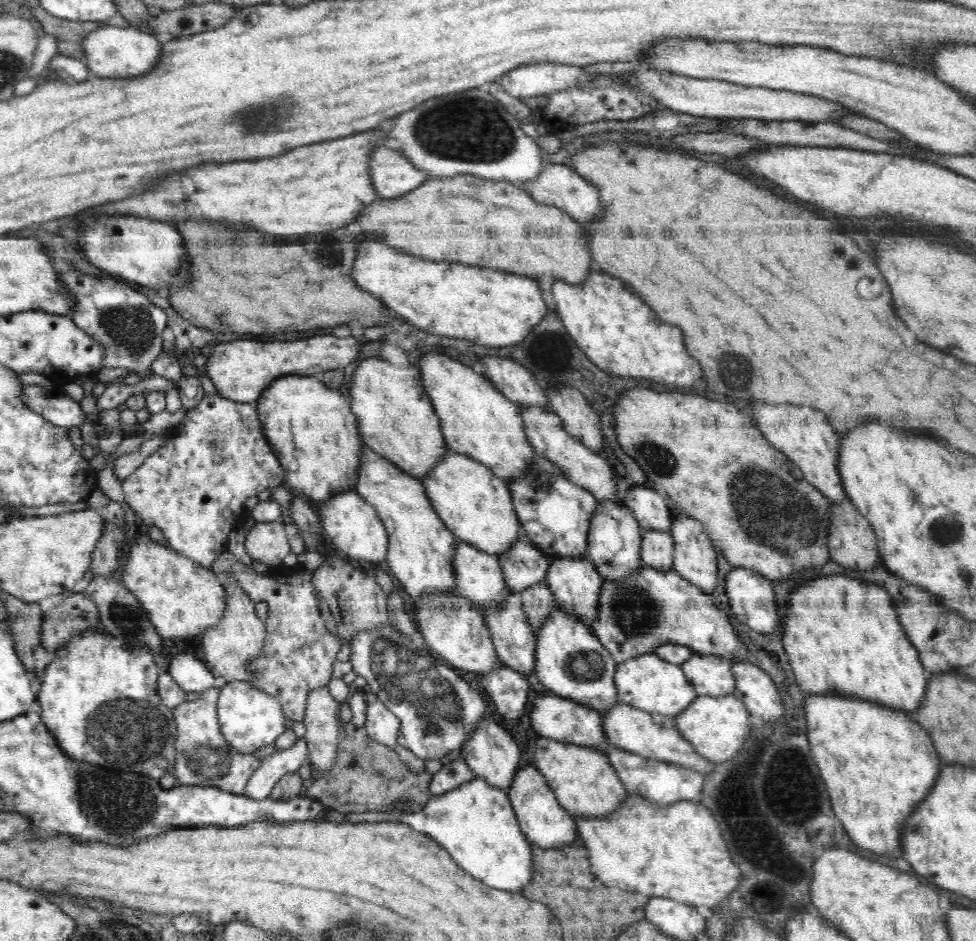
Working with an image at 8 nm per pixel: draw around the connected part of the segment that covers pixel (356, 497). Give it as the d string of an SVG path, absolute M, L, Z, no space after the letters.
M346 491L318 504L320 520L327 532L328 543L346 559L356 562L360 558L372 564L384 564L389 540L387 530L377 515L377 510L355 491Z

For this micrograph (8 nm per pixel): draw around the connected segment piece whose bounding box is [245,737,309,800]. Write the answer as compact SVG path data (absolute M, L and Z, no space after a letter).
M300 737L288 750L276 750L274 754L262 760L261 765L246 784L245 794L256 800L268 798L276 784L286 774L298 773L306 760L309 760L308 744L305 737Z

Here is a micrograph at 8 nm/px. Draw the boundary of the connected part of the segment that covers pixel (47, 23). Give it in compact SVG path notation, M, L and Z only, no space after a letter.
M40 6L29 8L28 13L34 16L34 20L37 20L37 23L40 24L42 32L56 38L59 53L81 61L85 61L81 49L81 40L85 37L85 34L106 25L103 21L68 21L50 14L47 10L44 10L44 7Z

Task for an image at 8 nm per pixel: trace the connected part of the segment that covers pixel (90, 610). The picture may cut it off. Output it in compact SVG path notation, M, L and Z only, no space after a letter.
M68 592L67 596L43 617L40 644L54 653L73 636L100 627L96 603L85 592Z

